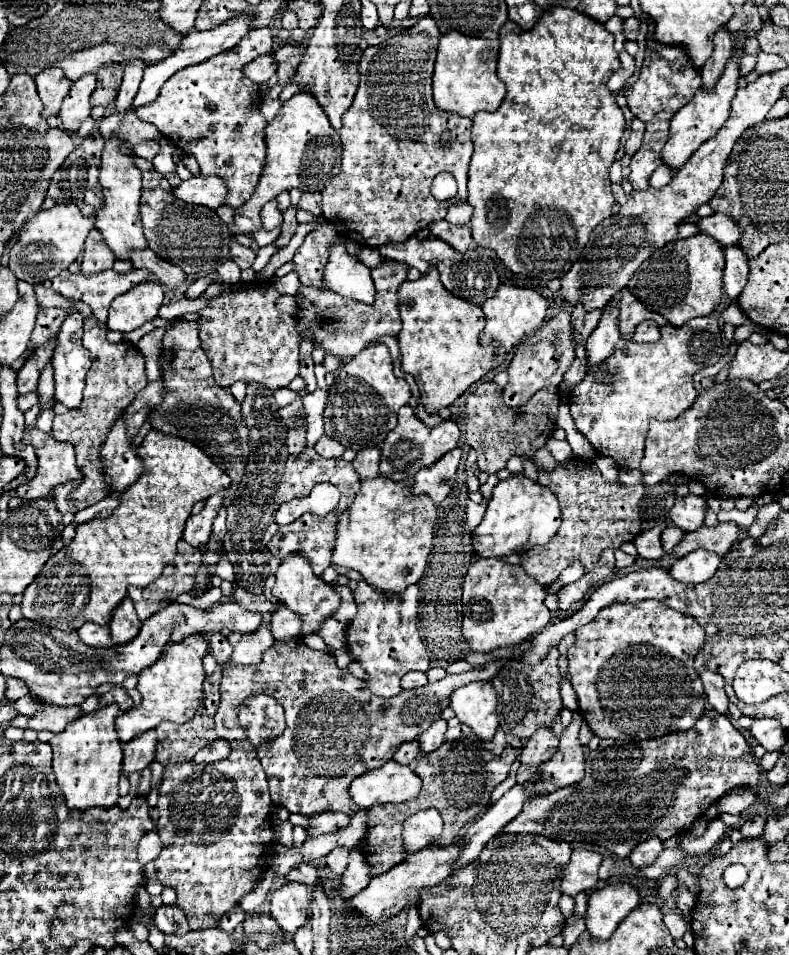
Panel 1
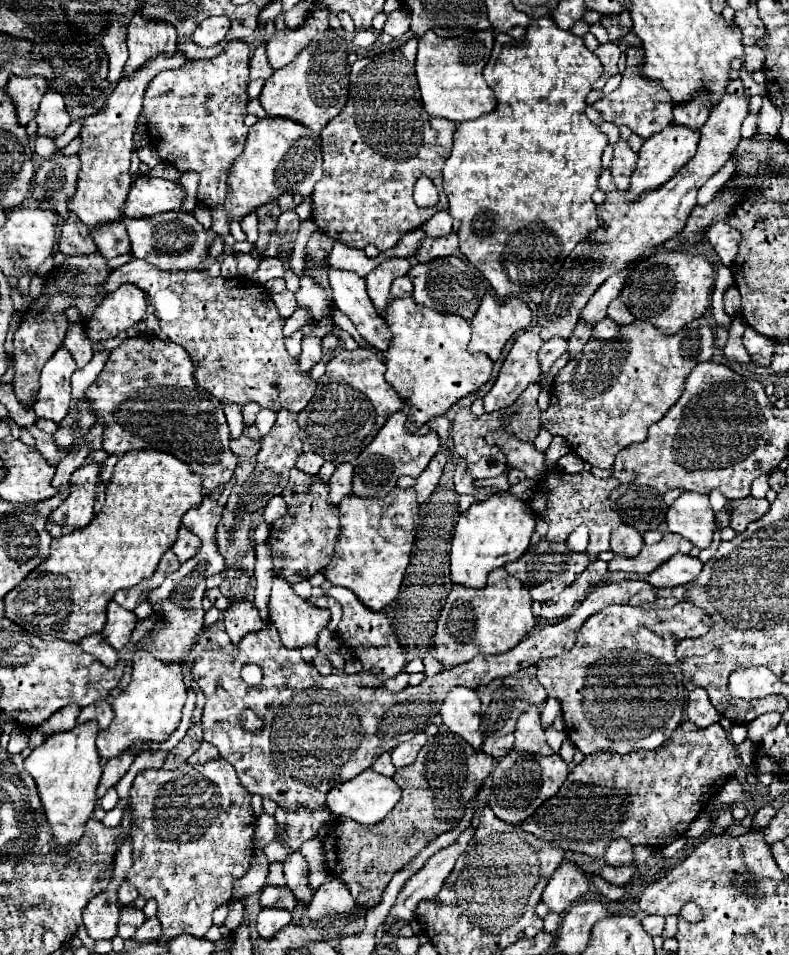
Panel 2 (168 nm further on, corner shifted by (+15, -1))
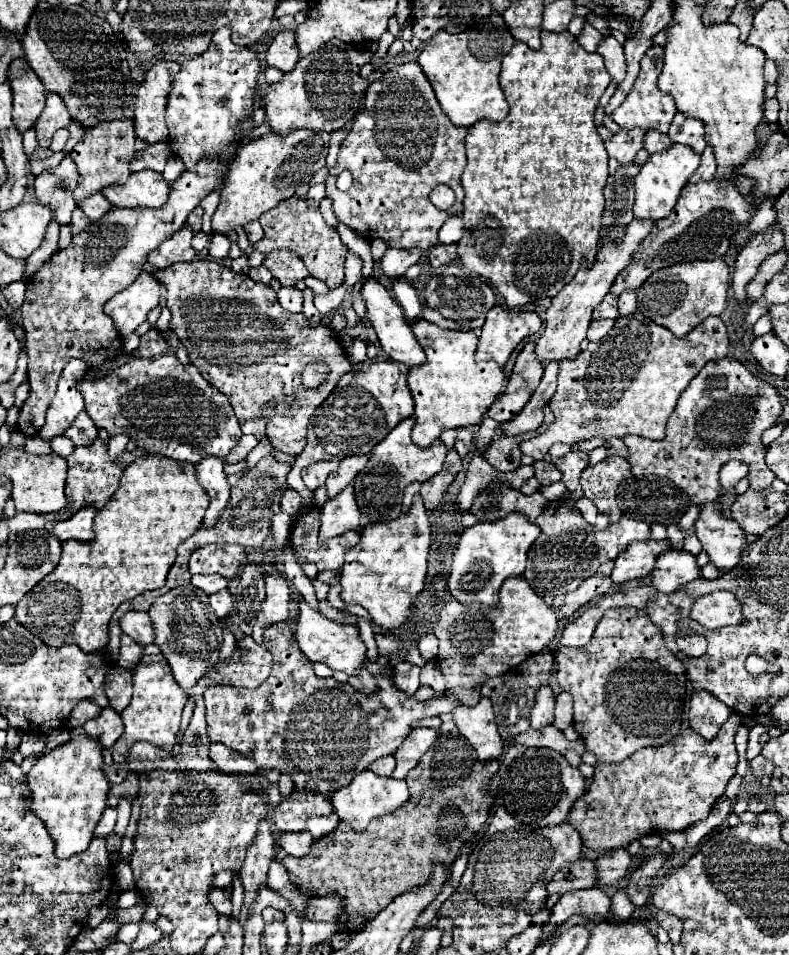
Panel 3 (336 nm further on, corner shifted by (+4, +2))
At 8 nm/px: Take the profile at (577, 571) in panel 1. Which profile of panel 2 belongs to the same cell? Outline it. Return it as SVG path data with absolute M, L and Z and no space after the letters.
M579 526L569 538L567 538L567 548L573 552L585 552L589 542L589 530L585 526Z

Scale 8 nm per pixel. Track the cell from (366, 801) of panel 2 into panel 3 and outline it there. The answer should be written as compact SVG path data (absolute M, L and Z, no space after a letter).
M362 771L346 787L336 789L330 795L330 801L332 801L334 813L342 821L346 821L354 831L364 831L372 819L396 811L398 807L402 807L408 801L408 797L410 795L408 795L406 781L400 781L400 779L394 779L394 777L380 777L372 771Z

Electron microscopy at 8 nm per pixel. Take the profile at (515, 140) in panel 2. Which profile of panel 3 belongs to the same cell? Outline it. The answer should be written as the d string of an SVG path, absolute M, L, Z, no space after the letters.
M542 31L542 47L538 51L528 49L528 45L524 43L516 43L510 53L504 57L502 61L502 71L500 71L500 87L506 95L506 101L510 101L510 113L504 121L500 123L492 123L492 121L480 121L472 127L468 127L468 135L466 135L466 155L468 155L468 163L466 169L462 173L462 187L466 191L466 199L464 199L464 227L466 233L464 237L458 241L458 257L462 261L462 265L466 269L470 269L476 275L486 277L492 287L504 297L504 303L510 309L522 307L526 303L532 303L540 297L556 297L558 291L572 281L572 277L576 275L582 259L586 261L594 261L596 257L596 249L598 249L598 231L600 231L600 219L602 219L602 211L604 211L604 197L602 197L602 187L608 179L608 153L604 149L604 143L600 139L600 135L596 133L596 125L594 125L594 111L598 107L598 101L602 97L602 93L606 91L606 87L610 85L612 77L604 67L604 59L598 53L588 53L584 51L576 37L570 35L568 31L562 33L550 33L550 31Z

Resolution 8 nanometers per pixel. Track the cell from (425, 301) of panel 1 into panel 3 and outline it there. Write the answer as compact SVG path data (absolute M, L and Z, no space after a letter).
M424 319L414 323L412 331L428 357L426 365L410 369L408 373L408 387L416 403L412 441L418 447L430 447L446 429L478 425L498 393L502 393L504 373L494 361L474 361L478 345L478 335L474 331L442 331L438 325Z

